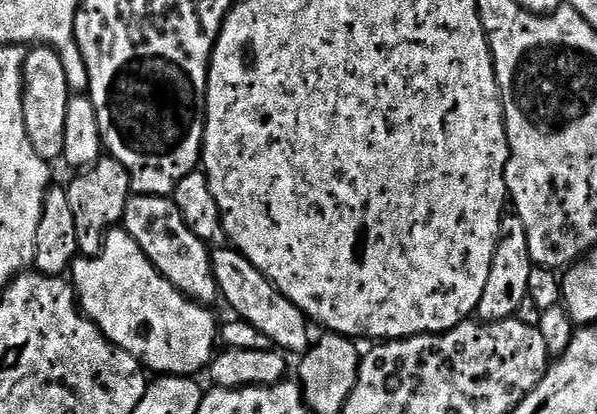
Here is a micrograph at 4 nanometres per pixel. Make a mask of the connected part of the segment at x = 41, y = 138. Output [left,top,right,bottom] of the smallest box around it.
[23,47,70,163]

